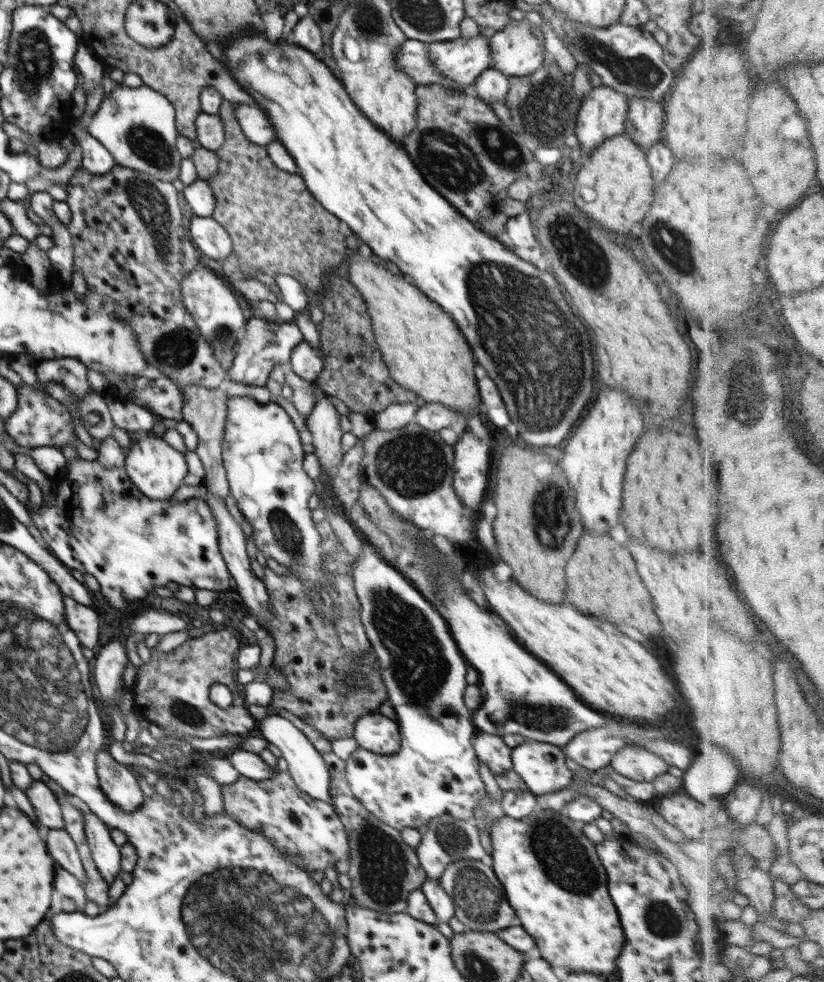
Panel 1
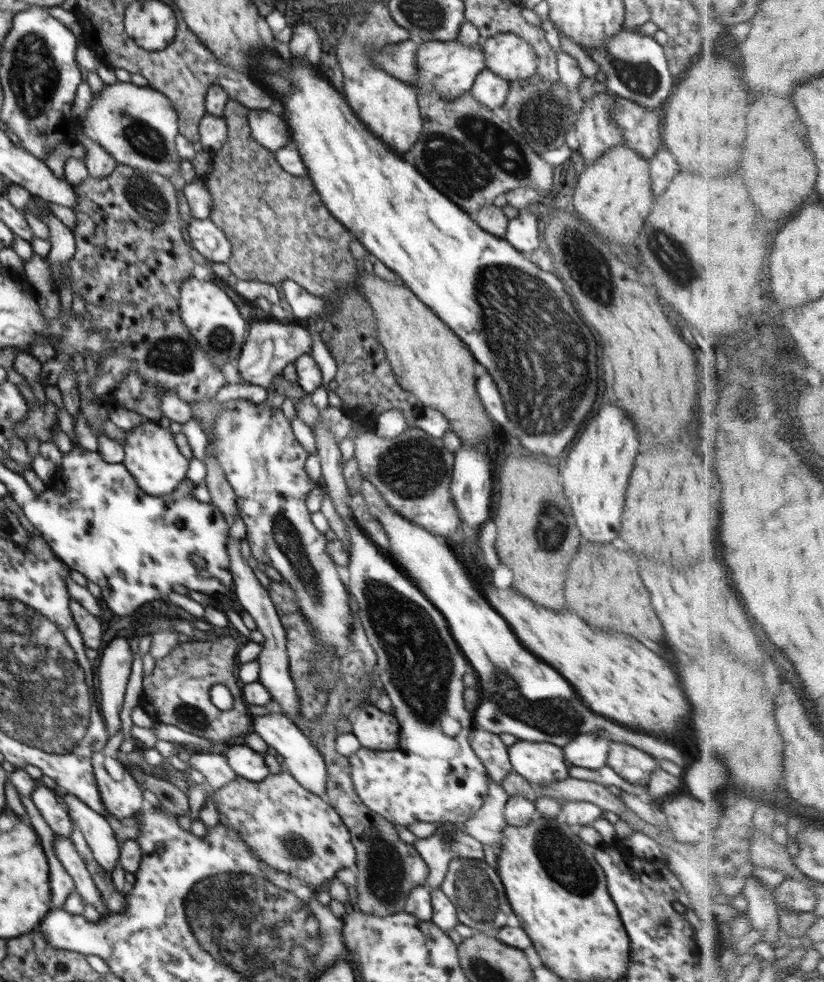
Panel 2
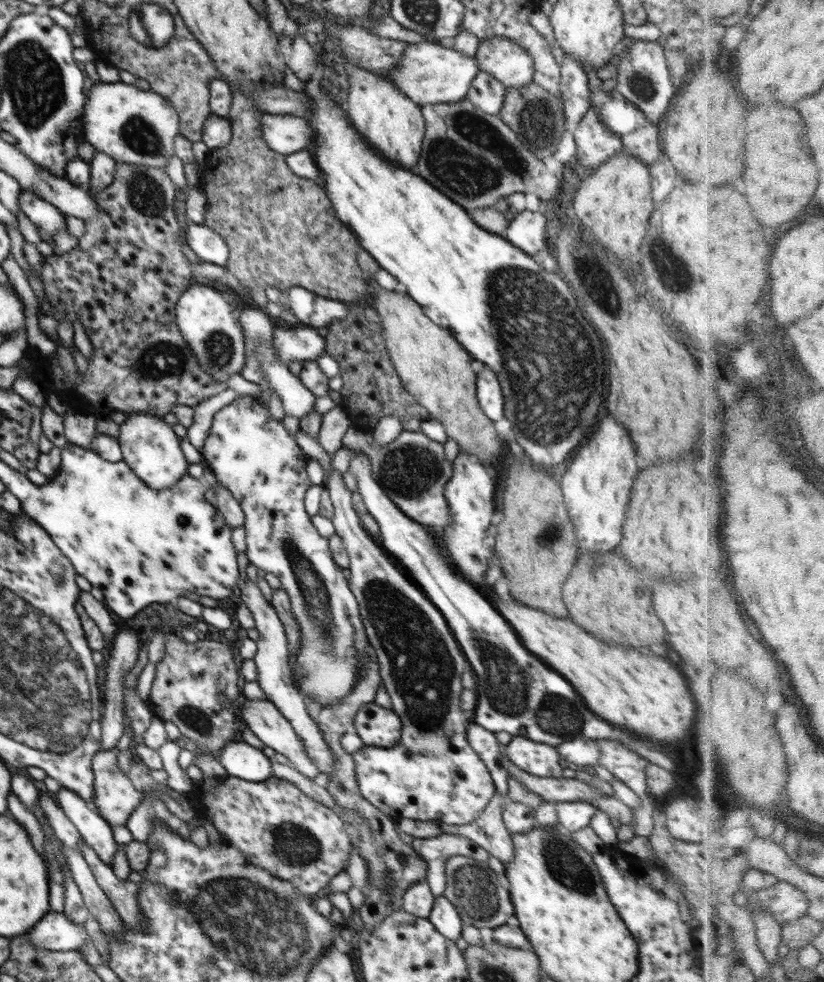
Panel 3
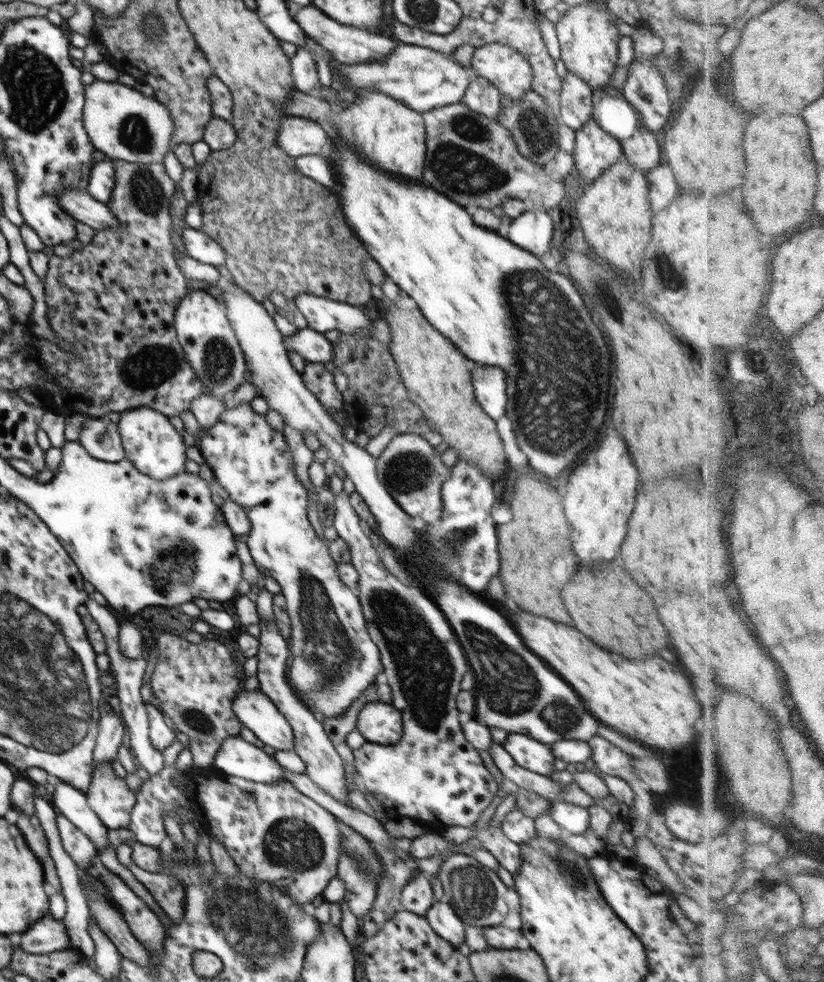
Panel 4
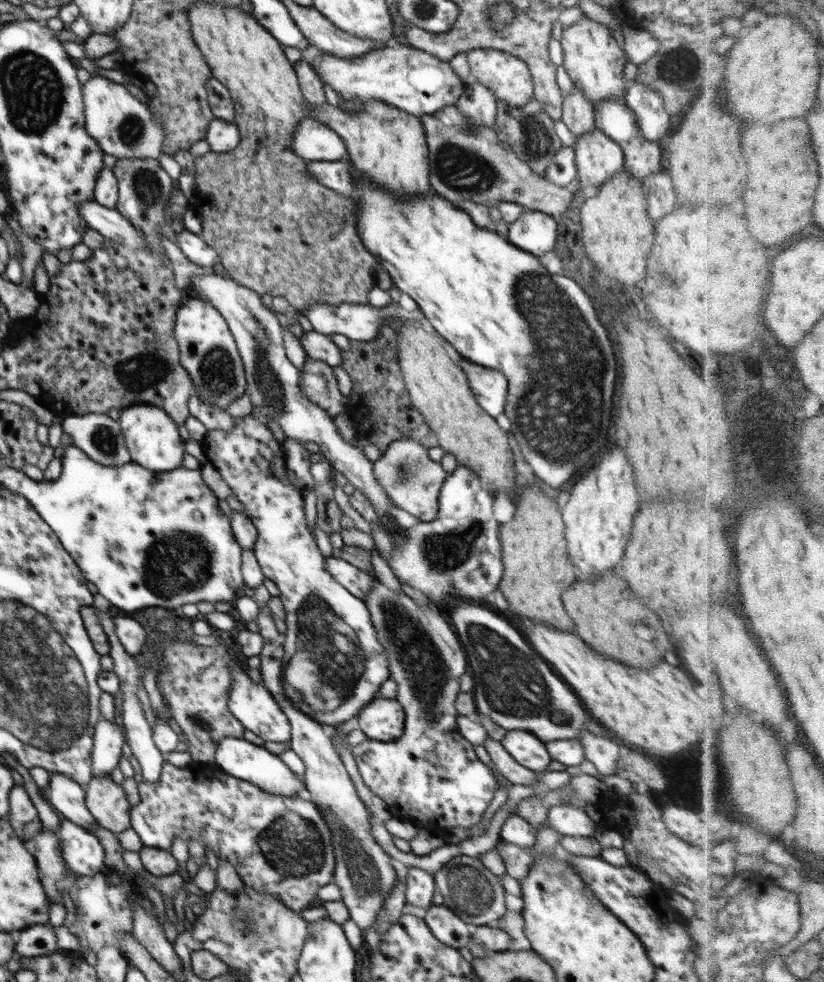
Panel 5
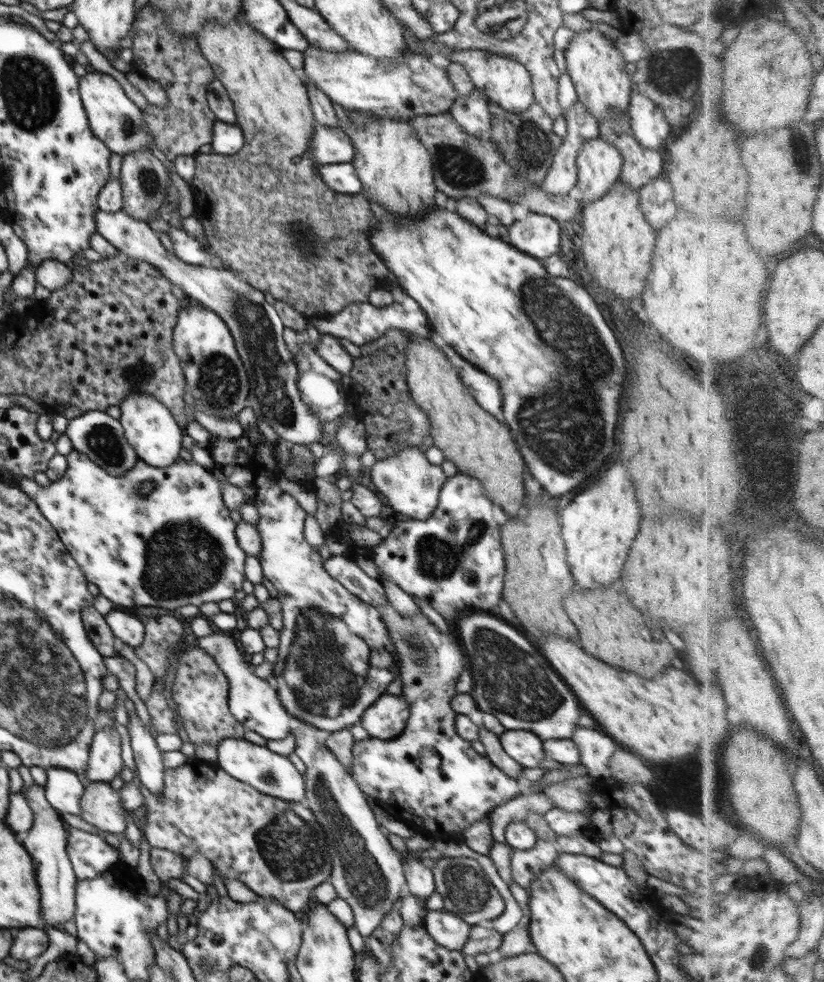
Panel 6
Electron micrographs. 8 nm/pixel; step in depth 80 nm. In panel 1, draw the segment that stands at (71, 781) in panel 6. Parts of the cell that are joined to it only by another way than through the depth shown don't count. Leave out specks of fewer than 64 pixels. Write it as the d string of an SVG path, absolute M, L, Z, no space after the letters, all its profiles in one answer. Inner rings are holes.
M71 796L69 801L77 806L84 817L84 830L95 865L102 878L111 885L122 874L121 852L113 841L110 829L78 797Z

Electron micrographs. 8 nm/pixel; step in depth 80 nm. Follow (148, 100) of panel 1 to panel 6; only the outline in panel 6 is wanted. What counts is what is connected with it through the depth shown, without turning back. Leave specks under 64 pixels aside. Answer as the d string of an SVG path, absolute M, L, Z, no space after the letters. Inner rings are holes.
M95 71L79 78L79 84L80 97L90 130L98 140L104 142L106 148L121 156L136 151L150 151L150 142L154 144L156 139L143 118L145 113L126 96L122 86L112 76Z

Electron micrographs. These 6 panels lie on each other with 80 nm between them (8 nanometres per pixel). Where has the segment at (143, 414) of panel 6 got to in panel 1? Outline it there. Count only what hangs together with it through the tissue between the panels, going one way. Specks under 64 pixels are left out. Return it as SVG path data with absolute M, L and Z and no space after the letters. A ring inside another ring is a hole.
M151 430L145 432L139 440L131 441L124 467L128 478L139 488L139 491L152 500L172 498L176 490L183 485L188 472L184 453L170 446L164 440L163 434L157 435Z

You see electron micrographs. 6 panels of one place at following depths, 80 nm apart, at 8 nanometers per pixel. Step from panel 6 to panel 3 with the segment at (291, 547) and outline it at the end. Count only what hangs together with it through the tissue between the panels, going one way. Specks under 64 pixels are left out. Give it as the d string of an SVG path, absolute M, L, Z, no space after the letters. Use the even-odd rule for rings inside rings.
M250 395L239 396L235 398L230 404L227 404L222 410L219 410L213 418L212 426L210 427L208 436L206 437L204 446L202 447L202 457L205 459L212 472L217 477L217 482L220 482L231 493L232 496L238 500L245 514L245 542L246 542L246 556L250 560L250 563L265 573L272 573L276 575L282 583L282 589L289 595L290 605L292 605L292 613L296 617L299 627L300 646L297 650L297 655L293 657L293 668L295 674L296 683L298 688L302 691L304 696L310 696L315 698L323 707L337 704L339 700L344 697L348 697L354 687L356 687L356 674L357 664L359 660L365 660L367 654L373 650L373 646L366 636L365 627L363 626L359 614L359 608L354 593L350 591L348 581L342 574L342 569L337 566L332 558L332 554L329 550L329 540L322 537L310 520L310 515L305 509L305 494L308 487L312 485L306 472L307 459L306 454L297 445L294 436L290 436L289 432L282 422L272 419L268 412L268 407L260 405L257 398Z

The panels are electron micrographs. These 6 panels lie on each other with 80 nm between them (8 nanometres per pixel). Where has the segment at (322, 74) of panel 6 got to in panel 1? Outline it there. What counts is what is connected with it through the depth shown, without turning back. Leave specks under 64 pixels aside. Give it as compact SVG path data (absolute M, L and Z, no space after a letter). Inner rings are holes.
M483 34L425 45L428 59L434 63L436 71L462 87L473 85L478 76L492 64L489 39Z

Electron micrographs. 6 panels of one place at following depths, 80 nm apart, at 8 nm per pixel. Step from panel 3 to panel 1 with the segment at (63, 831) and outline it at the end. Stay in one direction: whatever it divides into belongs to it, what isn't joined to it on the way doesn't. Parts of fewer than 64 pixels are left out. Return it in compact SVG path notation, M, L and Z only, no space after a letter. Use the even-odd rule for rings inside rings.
M35 777L26 796L34 807L39 826L44 830L64 829L64 817L61 813L61 804L54 794L54 786Z

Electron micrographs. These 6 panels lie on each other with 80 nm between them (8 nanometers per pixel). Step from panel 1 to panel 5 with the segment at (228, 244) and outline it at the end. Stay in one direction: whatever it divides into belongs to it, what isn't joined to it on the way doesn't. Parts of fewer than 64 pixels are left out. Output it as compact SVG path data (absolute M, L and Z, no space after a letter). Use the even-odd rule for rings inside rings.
M183 229L177 234L176 242L182 254L194 264L207 268L220 262L216 247L213 244L206 244L206 241L201 239L201 235Z

